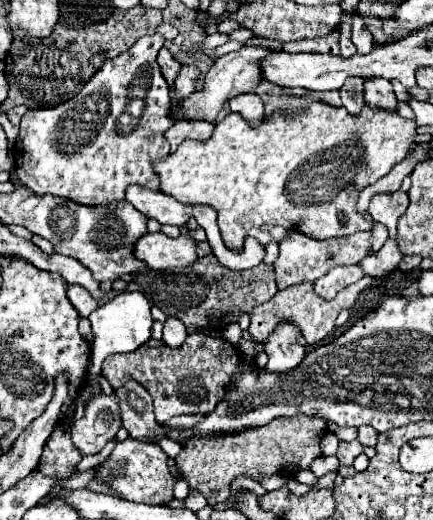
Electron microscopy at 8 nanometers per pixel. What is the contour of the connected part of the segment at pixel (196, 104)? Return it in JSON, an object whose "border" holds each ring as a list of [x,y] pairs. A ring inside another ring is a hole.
{"border":[[[243,46],[243,50],[231,52],[221,56],[219,60],[215,60],[215,64],[209,68],[205,80],[203,80],[203,88],[191,92],[187,98],[183,98],[179,102],[179,114],[183,120],[205,120],[205,122],[215,122],[219,110],[223,108],[223,104],[229,98],[235,98],[239,94],[247,94],[247,92],[255,92],[259,82],[263,82],[263,76],[259,74],[259,62],[263,58],[267,58],[267,54],[273,54],[275,50],[267,48],[267,46]]]}

